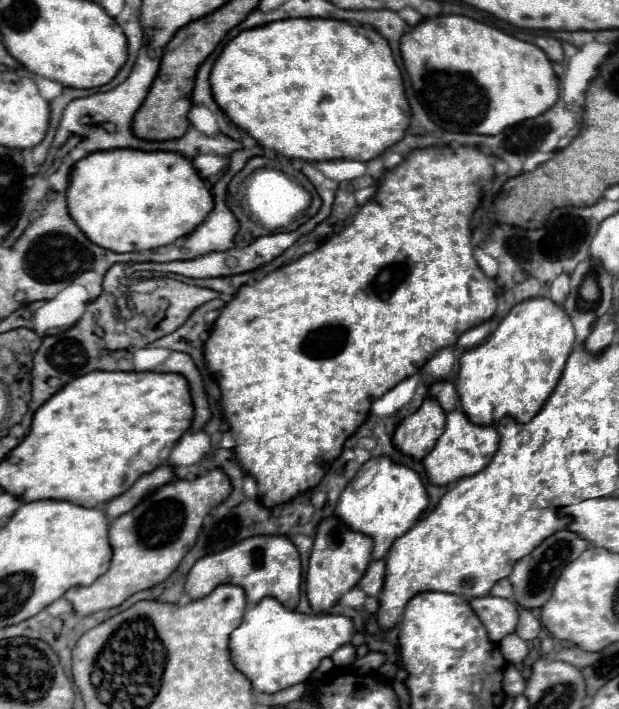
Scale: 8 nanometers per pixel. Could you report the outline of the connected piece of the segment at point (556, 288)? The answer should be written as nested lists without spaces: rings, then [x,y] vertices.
[[[562,274],[562,276],[558,276],[558,278],[552,282],[552,286],[550,286],[550,298],[552,298],[552,302],[556,302],[558,306],[562,306],[564,300],[568,298],[568,292],[570,292],[568,284],[570,284],[570,278],[568,278],[566,274]]]

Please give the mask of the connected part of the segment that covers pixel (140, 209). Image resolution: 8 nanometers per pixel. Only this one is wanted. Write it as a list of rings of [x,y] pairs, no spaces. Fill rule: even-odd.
[[[102,150],[76,162],[68,186],[68,210],[80,230],[98,246],[112,252],[154,250],[174,244],[178,238],[194,232],[214,208],[214,196],[206,180],[198,174],[192,160],[178,152],[144,150]]]

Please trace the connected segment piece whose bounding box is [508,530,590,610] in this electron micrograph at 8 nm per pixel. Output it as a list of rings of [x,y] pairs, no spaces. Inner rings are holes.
[[[560,530],[560,532],[552,534],[550,538],[546,538],[536,550],[532,550],[532,554],[528,554],[520,562],[516,562],[512,574],[508,576],[510,582],[512,582],[512,588],[514,588],[516,604],[522,606],[522,608],[528,608],[528,610],[544,606],[548,602],[550,594],[552,594],[552,586],[554,586],[558,574],[562,572],[562,568],[568,562],[576,560],[588,546],[590,546],[590,542],[580,538],[576,532]]]

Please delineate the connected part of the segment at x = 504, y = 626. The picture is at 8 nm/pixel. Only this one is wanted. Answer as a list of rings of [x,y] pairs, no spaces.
[[[484,596],[470,600],[472,610],[478,614],[482,624],[488,630],[490,640],[496,644],[504,636],[516,632],[518,624],[518,608],[514,602],[496,596]]]

